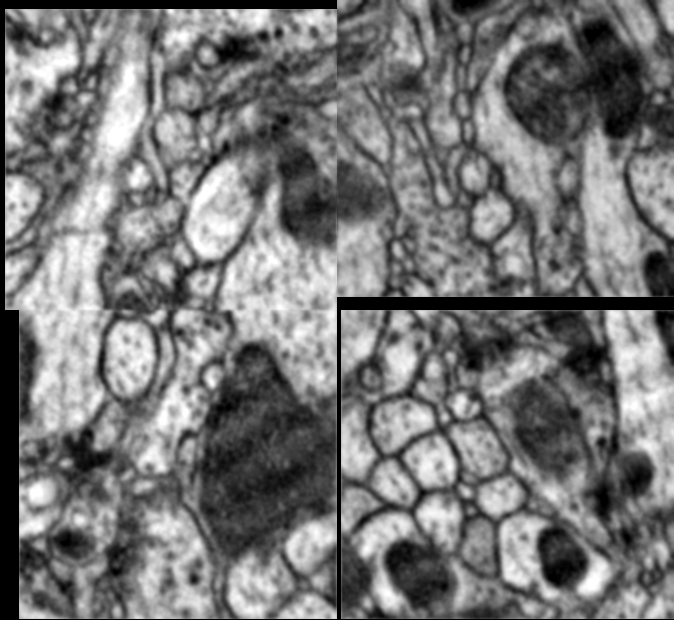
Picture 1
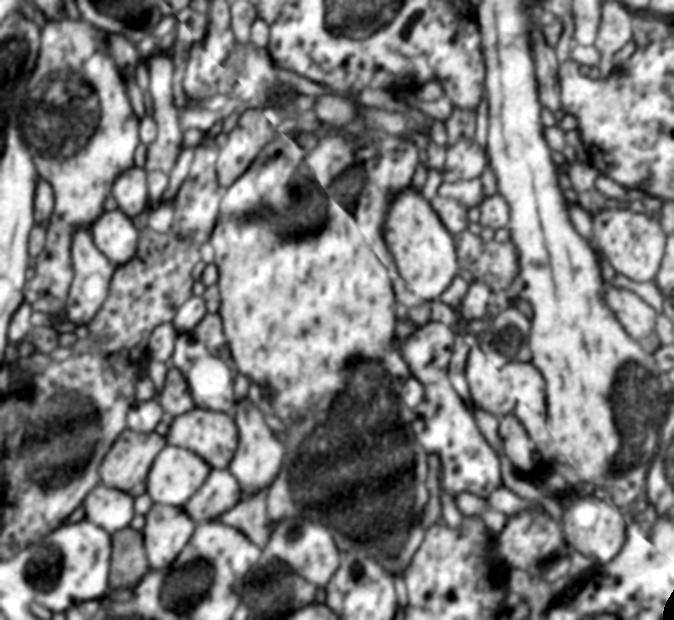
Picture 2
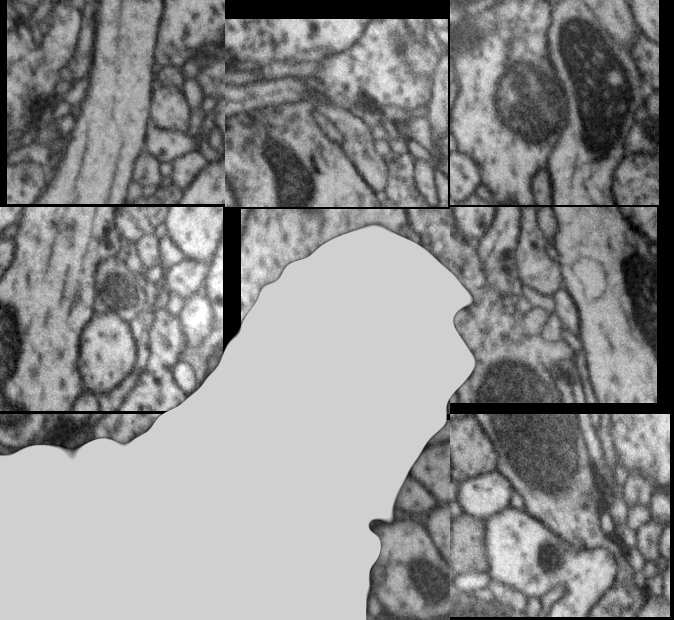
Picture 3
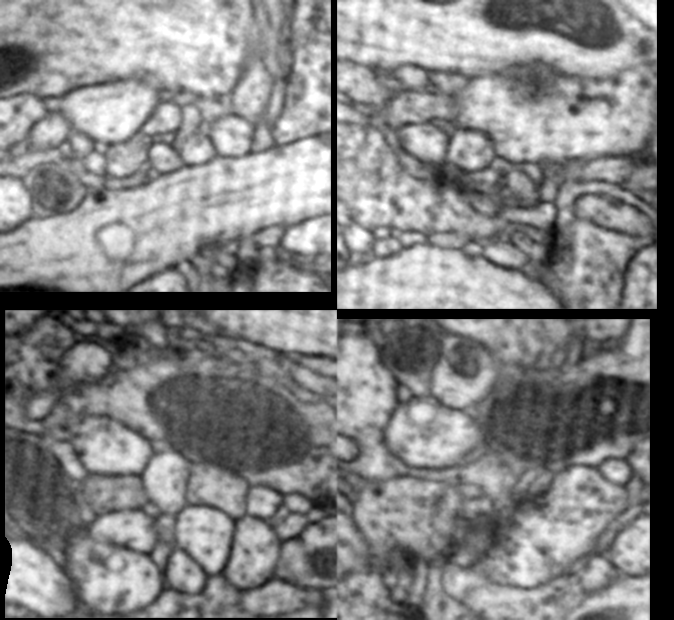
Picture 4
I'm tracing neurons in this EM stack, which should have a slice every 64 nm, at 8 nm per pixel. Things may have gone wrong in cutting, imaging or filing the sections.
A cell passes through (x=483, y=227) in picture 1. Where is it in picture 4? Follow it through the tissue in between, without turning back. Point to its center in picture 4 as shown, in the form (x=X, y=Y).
(x=428, y=143)

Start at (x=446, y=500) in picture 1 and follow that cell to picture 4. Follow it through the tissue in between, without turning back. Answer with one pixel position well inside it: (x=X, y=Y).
(x=132, y=528)

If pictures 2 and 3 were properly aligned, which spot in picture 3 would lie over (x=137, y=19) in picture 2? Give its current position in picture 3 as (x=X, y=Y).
(x=457, y=7)

